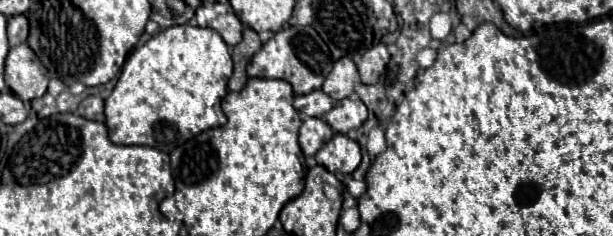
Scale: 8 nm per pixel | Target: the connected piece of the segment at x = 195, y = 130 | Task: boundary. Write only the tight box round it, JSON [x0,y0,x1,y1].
[104,24,232,152]

